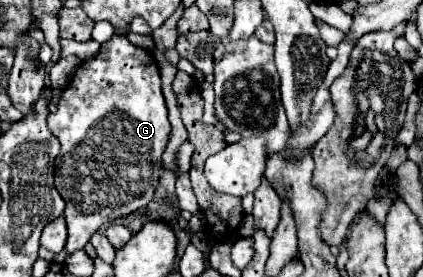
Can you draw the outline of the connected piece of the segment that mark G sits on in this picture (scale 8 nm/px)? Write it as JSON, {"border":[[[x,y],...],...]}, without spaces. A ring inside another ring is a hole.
{"border":[[[114,34],[102,44],[94,58],[84,60],[78,66],[56,112],[48,116],[48,128],[62,144],[54,168],[56,190],[66,202],[64,218],[68,224],[68,240],[64,250],[70,254],[84,248],[90,242],[90,236],[98,232],[104,222],[140,210],[156,192],[162,172],[160,162],[170,140],[172,126],[168,122],[168,110],[160,90],[160,72],[154,56],[148,50],[130,44],[124,34]]]}

